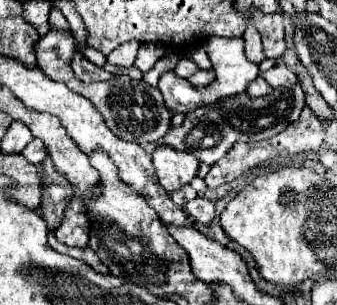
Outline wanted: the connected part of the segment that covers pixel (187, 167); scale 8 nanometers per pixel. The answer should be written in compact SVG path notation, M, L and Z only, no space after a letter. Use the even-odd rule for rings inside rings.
M158 147L152 153L152 163L158 183L168 193L174 193L180 187L188 185L198 173L198 163L192 159L192 155L186 151L172 151L170 147Z

